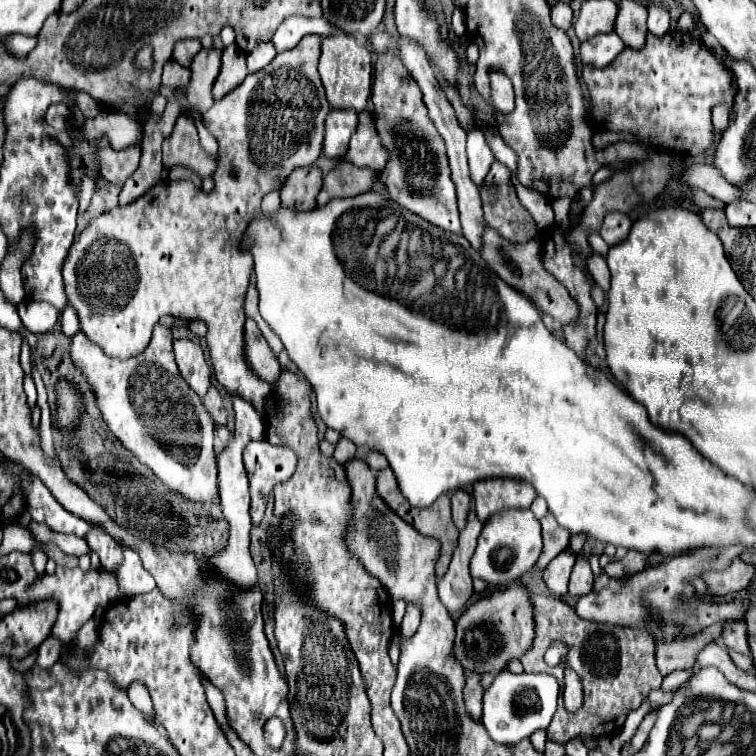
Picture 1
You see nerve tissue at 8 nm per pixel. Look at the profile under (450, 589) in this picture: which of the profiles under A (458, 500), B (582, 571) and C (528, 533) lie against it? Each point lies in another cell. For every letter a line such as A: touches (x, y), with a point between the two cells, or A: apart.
A: touches (466, 520)
B: apart
C: touches (474, 552)

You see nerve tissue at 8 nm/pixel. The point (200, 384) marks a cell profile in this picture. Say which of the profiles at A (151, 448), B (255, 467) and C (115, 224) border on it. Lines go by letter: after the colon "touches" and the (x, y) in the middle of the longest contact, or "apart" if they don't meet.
A: touches (180, 372)
B: apart
C: touches (211, 368)

